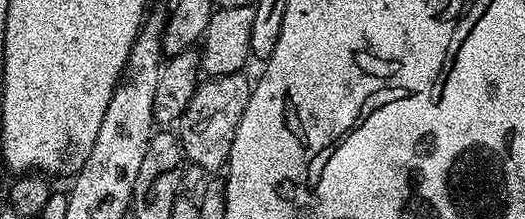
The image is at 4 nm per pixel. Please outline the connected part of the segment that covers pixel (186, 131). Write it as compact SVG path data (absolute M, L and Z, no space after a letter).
M239 72L211 77L199 83L188 108L178 121L178 139L189 163L192 161L206 170L214 170L210 172L216 172L220 167L223 169L229 163L232 140L253 90L251 79L248 80L246 76Z

